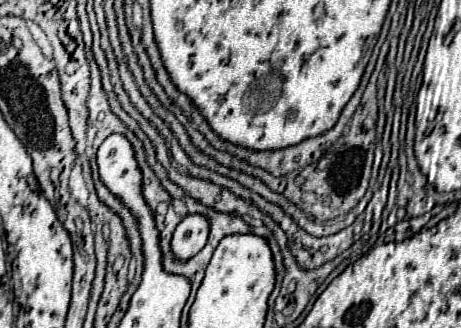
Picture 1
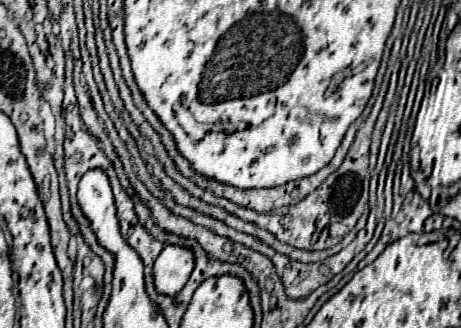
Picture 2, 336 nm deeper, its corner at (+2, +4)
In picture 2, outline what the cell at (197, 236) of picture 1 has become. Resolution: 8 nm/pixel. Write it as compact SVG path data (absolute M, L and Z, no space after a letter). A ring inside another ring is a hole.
M166 245L154 263L154 285L162 295L178 295L186 285L190 273L194 269L192 251L176 245Z

